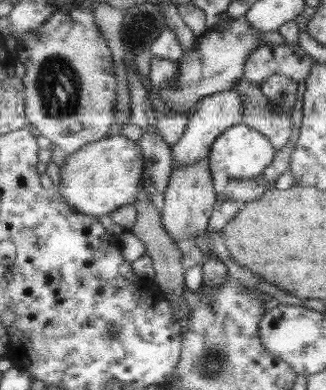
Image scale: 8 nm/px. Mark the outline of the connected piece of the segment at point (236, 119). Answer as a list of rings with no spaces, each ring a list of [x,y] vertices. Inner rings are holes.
[[[232,90],[215,93],[213,96],[206,96],[199,101],[194,111],[188,116],[189,124],[184,135],[171,147],[173,155],[173,170],[179,165],[194,165],[209,157],[214,142],[228,128],[233,125],[242,124],[244,121],[245,105],[241,95]]]

